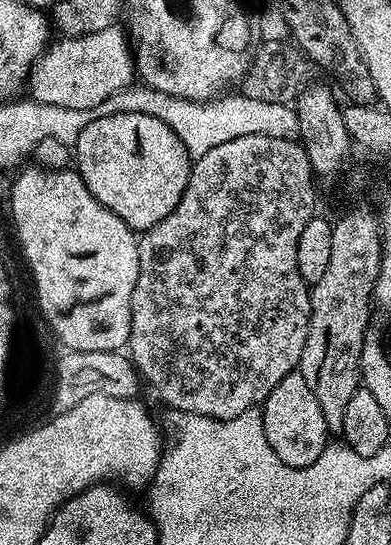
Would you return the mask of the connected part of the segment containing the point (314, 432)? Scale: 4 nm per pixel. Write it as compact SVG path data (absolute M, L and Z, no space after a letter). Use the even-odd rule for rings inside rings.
M296 369L290 371L284 379L269 393L269 397L261 404L265 437L277 453L277 457L290 467L308 467L321 457L321 453L329 445L329 432L325 425L324 414L321 413L317 400L309 389L308 382Z

